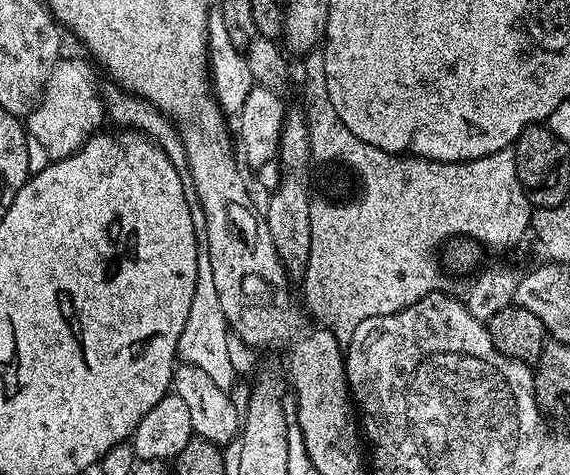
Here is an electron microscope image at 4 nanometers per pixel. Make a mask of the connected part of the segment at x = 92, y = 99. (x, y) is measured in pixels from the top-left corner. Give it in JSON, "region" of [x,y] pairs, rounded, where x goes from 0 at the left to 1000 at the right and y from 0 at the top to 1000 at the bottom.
{"region":[[[112,118],[93,135],[68,215],[54,240],[47,242],[46,280],[49,288],[67,295],[74,309],[81,312],[88,335],[96,337],[130,322],[153,291],[170,280],[181,267],[175,263],[184,263],[184,257],[182,221],[160,143],[133,122]]]}

